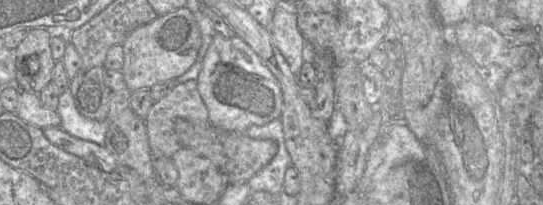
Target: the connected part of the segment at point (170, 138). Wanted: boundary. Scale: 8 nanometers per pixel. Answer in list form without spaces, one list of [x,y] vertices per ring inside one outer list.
[[[197,81],[179,83],[165,97],[151,106],[145,120],[148,142],[153,159],[172,158],[183,146],[175,134],[173,123],[176,118],[186,118],[194,124],[209,123],[208,110],[197,88]]]

